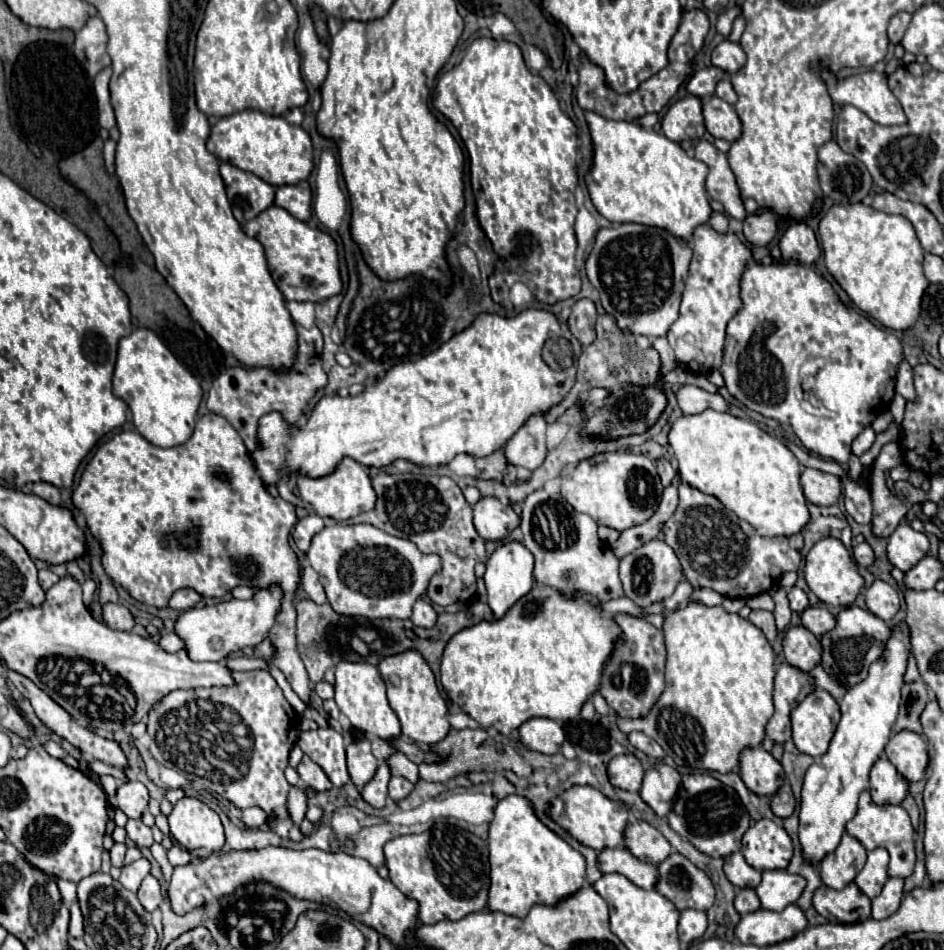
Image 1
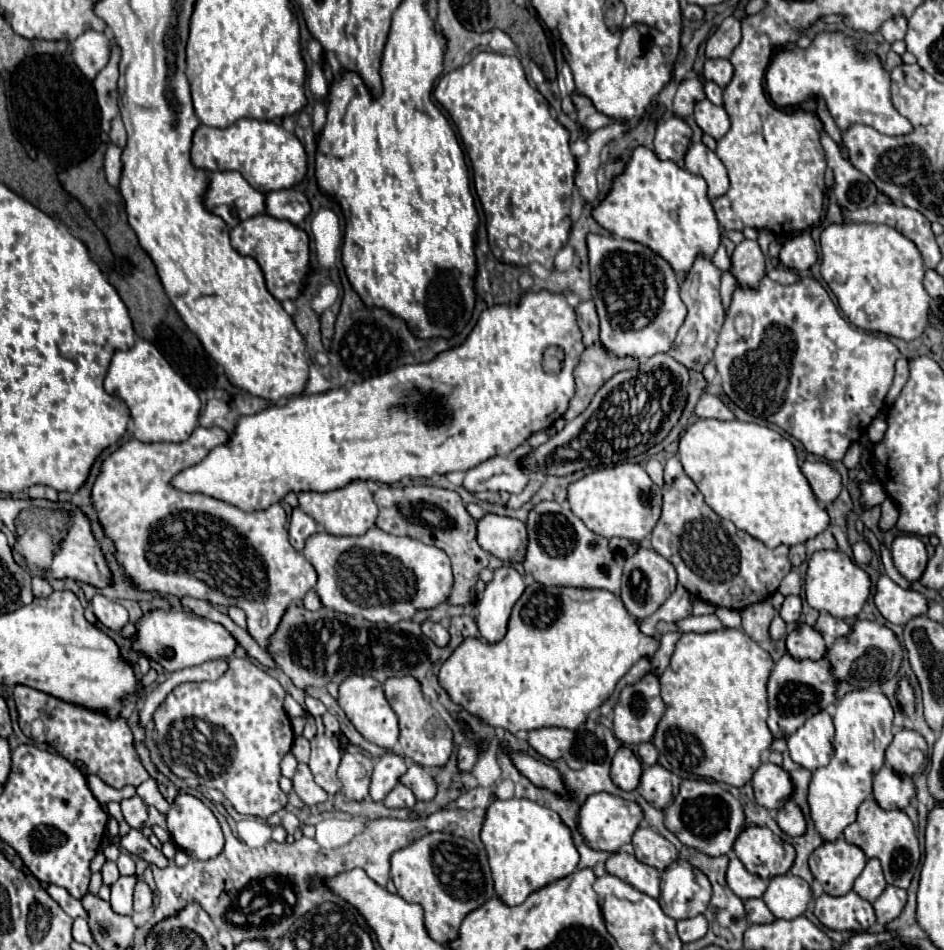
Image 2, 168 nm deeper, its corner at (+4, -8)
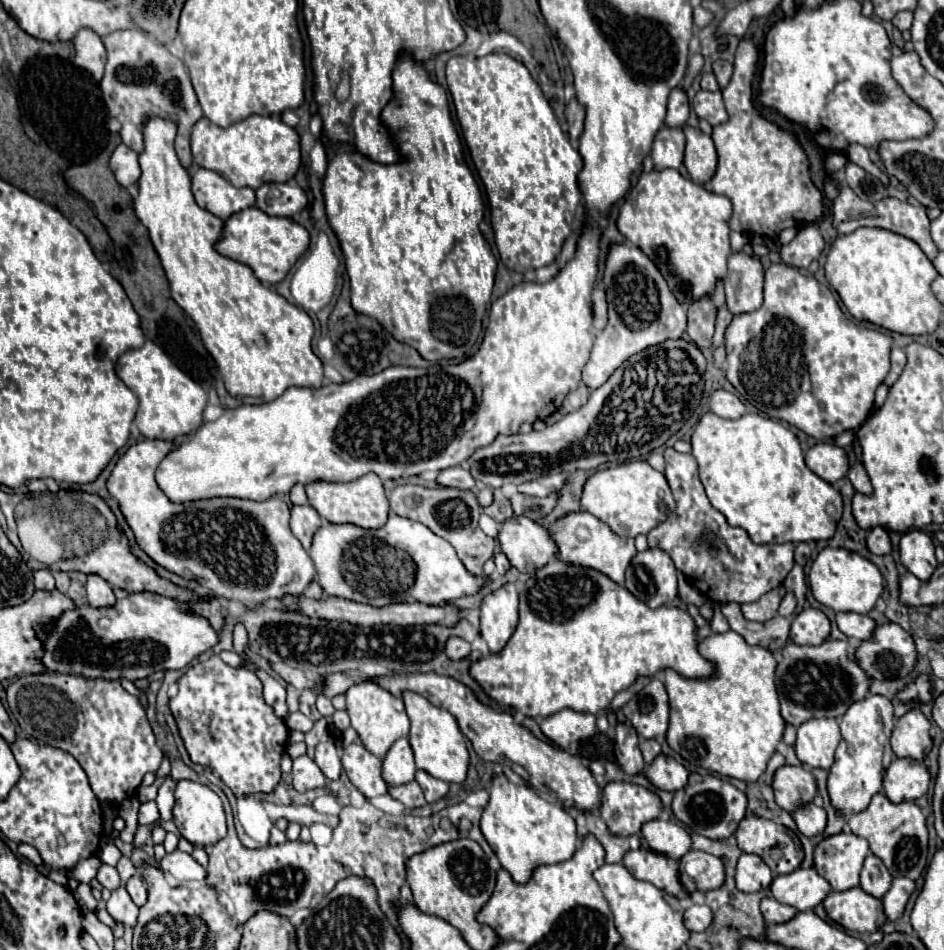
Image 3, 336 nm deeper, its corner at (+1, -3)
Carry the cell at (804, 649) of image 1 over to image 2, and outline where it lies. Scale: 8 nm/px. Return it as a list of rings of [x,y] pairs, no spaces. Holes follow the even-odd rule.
[[[801,624],[787,636],[787,652],[797,660],[819,660],[825,654],[825,640],[815,628]]]

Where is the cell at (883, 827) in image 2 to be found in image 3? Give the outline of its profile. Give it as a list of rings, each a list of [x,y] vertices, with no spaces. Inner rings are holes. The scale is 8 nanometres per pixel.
[[[876,793],[870,805],[862,813],[854,813],[848,819],[848,825],[854,835],[864,837],[870,843],[874,855],[878,855],[892,877],[908,877],[918,879],[928,861],[928,831],[926,819],[916,803],[890,803],[884,793]]]

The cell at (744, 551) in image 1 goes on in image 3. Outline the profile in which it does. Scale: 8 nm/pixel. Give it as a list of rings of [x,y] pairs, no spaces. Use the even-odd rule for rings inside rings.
[[[668,447],[664,451],[664,459],[664,475],[672,489],[676,509],[664,523],[648,533],[648,545],[666,551],[690,585],[716,603],[752,603],[782,585],[794,565],[794,545],[756,545],[744,529],[728,525],[726,517],[712,507],[698,479],[698,465],[692,455],[682,455]]]

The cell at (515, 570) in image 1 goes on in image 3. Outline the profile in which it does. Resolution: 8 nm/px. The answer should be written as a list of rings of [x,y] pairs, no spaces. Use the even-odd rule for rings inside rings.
[[[506,583],[494,593],[488,593],[480,605],[480,633],[492,653],[500,651],[508,643],[516,625],[518,625],[518,591],[514,583]]]

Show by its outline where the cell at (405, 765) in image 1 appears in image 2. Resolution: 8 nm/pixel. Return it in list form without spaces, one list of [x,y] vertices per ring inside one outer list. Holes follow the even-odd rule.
[[[409,764],[407,774],[401,778],[401,784],[411,788],[411,792],[417,796],[417,800],[429,802],[437,794],[437,782],[429,770],[425,770],[419,764]]]

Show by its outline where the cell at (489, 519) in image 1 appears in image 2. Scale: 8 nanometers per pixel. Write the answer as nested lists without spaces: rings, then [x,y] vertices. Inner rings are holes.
[[[485,514],[477,522],[477,540],[483,550],[509,564],[523,562],[527,552],[527,528],[509,516]]]

